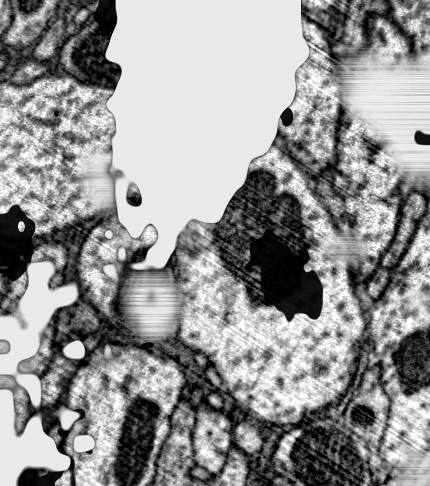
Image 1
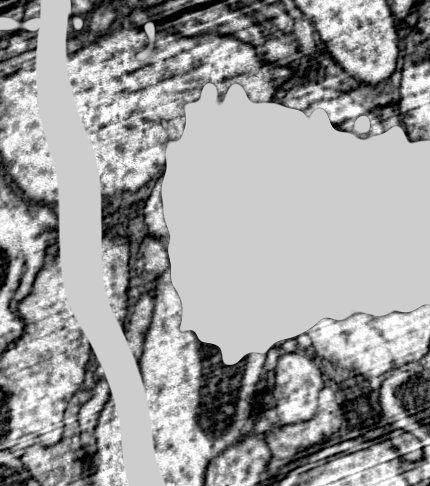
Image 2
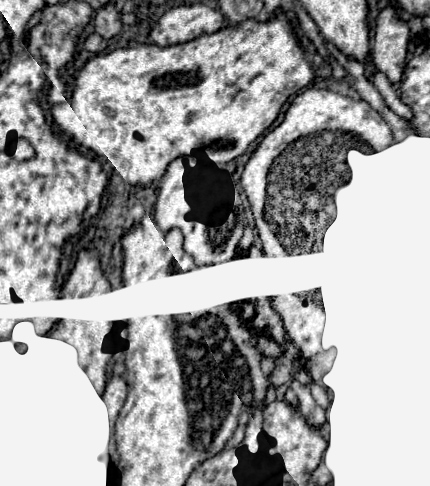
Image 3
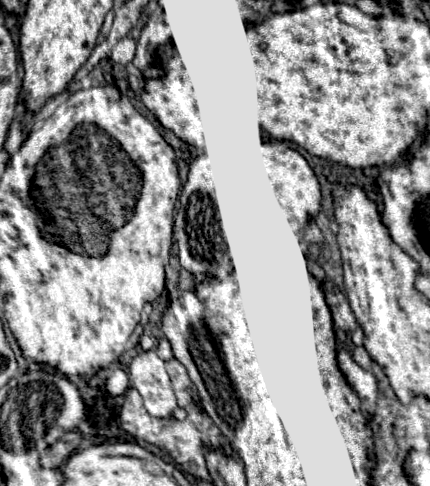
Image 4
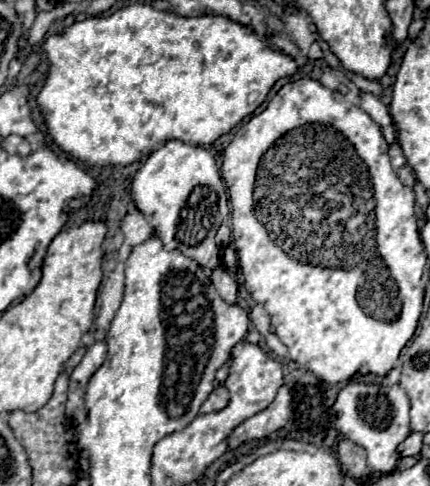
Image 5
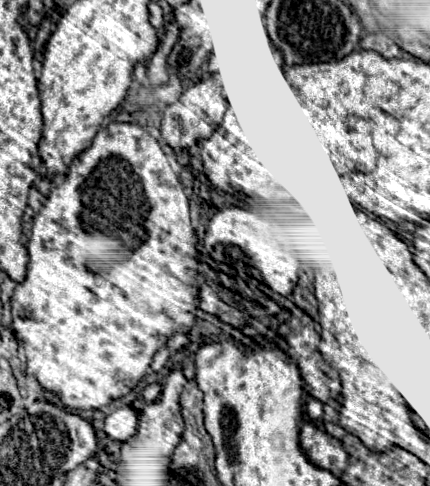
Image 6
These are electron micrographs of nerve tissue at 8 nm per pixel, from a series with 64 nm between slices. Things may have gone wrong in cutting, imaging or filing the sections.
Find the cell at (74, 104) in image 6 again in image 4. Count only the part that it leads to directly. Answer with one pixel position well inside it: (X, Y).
(68, 5)

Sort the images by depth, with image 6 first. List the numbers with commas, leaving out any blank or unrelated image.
6, 1, 4, 2, 5, 3

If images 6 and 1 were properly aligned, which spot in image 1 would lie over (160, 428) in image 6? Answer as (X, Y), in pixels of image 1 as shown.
(212, 440)

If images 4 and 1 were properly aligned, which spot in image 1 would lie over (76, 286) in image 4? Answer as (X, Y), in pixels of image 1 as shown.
(284, 341)

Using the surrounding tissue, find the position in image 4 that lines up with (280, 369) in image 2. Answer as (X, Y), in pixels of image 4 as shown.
(164, 365)

